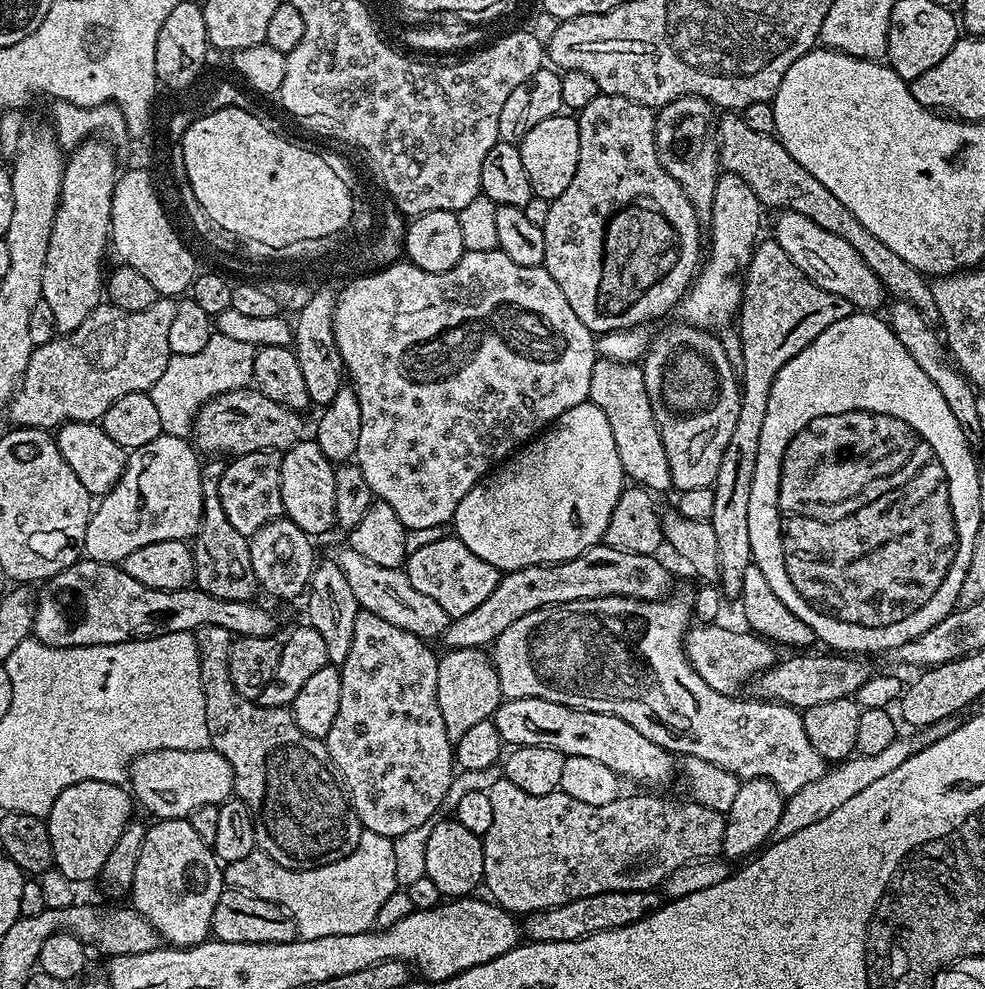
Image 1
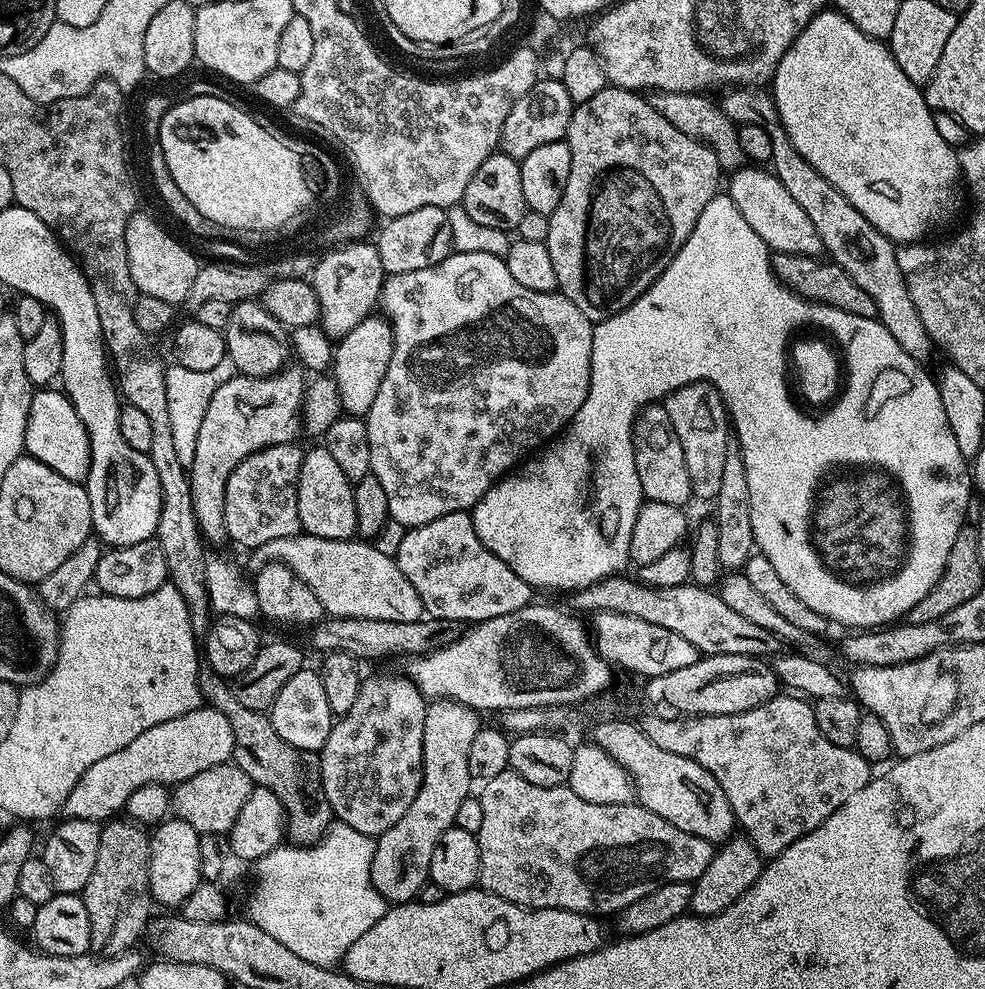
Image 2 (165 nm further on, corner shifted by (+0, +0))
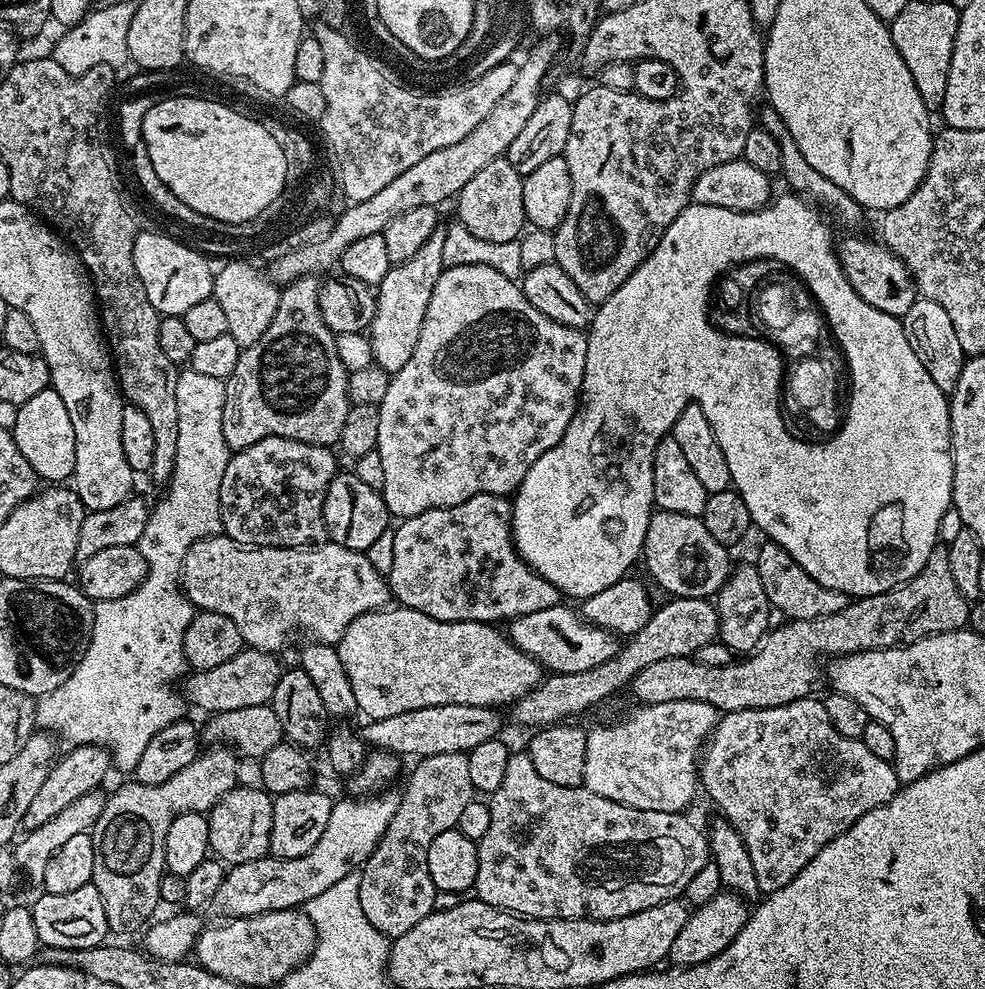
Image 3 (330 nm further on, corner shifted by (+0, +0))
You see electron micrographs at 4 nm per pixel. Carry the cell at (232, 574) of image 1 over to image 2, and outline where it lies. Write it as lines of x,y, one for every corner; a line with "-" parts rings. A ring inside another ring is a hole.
285,366
280,372
274,373
272,376
241,376
239,374
231,376
226,382
222,382
222,386
218,386
218,390
214,390
214,398
210,398
210,406
206,406
206,418
202,418
202,426
198,430
198,446
194,446
194,462
190,466
190,475
188,481
190,482
190,494
194,502
194,518
198,518
198,526
201,533
209,541
228,540
228,531
226,530
226,482
230,478
230,474
234,474
234,470
238,466
238,462
242,462
246,458
250,458
250,454
254,454
263,448
270,446
278,446
279,444
291,444
297,438
296,435
301,435
302,432
302,413
304,410
304,389
306,387
306,372
303,367

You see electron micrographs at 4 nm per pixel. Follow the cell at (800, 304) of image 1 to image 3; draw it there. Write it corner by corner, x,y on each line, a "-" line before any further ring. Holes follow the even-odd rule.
848,236
836,244
836,257
846,274
846,282
850,282
850,286
854,288
854,294
858,294
862,302
870,302
874,310
882,310
882,314
902,318
918,299
912,275
879,239
866,240
858,236

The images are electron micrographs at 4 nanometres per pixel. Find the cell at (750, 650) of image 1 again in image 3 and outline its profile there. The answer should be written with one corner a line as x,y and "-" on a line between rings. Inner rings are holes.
558,603
546,610
534,610
534,614
517,616
507,625
508,639
515,648
535,657
541,667
552,674
594,670
594,666
602,666
602,662
616,656
622,644
615,632
588,623
575,607
564,607
563,603

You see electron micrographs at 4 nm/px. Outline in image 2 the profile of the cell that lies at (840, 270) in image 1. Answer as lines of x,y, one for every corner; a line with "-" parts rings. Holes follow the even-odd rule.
741,166
731,173
726,180
726,195
738,206
738,214
746,218
750,230
762,238
762,242
773,253
785,252
799,256
819,257
824,252
822,238
818,238
818,230
814,230
814,222
810,222
806,210
794,202
790,190
778,182
776,173
764,166

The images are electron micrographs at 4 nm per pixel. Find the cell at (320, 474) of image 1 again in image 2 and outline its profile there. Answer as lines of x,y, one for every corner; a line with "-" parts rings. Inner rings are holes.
323,446
308,448
304,453
302,474
298,476
298,516
301,529
309,536
350,540
357,535
358,510
354,502
353,481
342,474
330,450

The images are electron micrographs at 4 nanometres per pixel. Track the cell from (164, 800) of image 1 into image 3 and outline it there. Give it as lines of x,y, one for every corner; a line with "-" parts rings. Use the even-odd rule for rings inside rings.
239,785
220,799
208,818
208,847
211,855
225,865
254,862
269,855
270,822
274,822
273,797
263,787

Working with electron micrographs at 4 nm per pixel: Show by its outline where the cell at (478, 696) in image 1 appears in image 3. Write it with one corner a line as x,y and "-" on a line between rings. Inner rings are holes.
462,752
419,757
416,769
408,776
408,785
402,788
400,805
386,834
359,869
358,902
362,902
362,914
384,936
395,938
406,934
406,930
422,922
437,907
438,893
430,878
430,866
426,866
426,854
430,854
430,842
454,828
466,802
474,799
467,761

